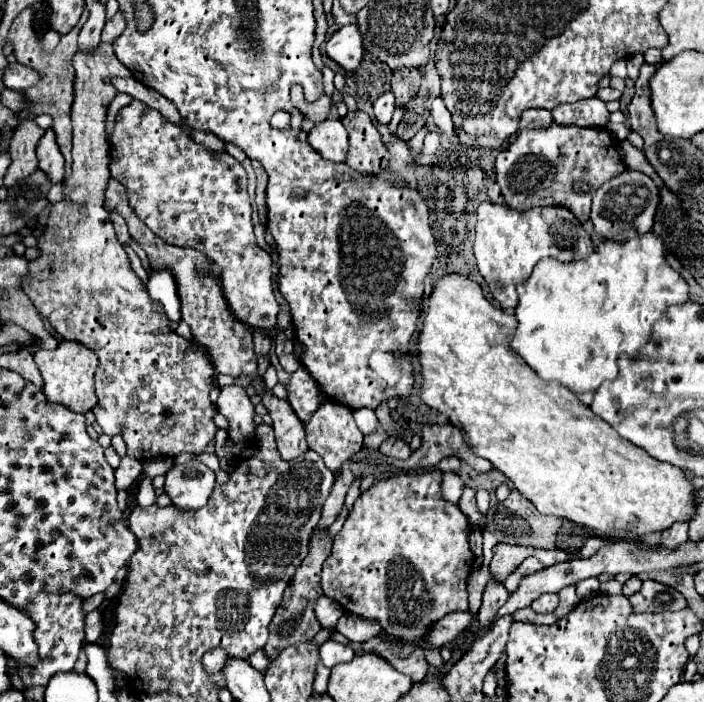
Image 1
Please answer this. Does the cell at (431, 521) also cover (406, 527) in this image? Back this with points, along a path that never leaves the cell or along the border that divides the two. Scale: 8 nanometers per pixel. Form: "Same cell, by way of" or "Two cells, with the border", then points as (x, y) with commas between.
Same cell, by way of (419, 523)

